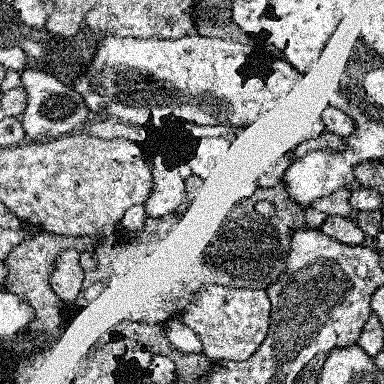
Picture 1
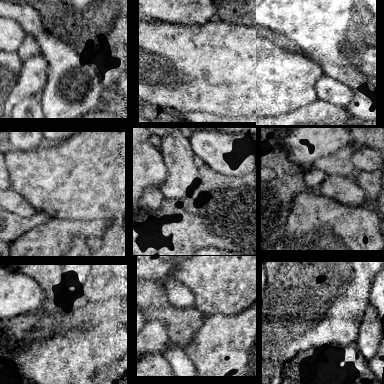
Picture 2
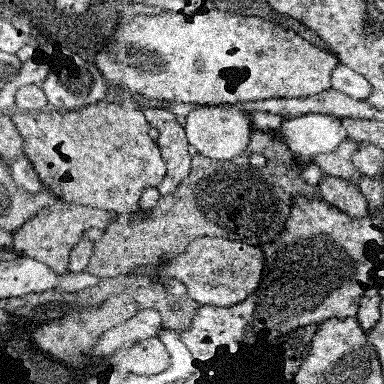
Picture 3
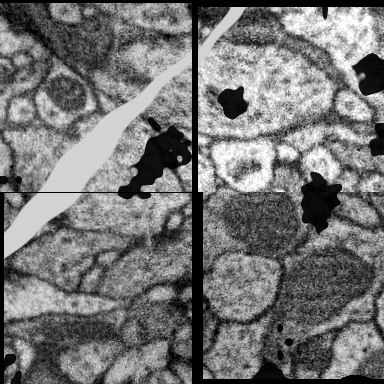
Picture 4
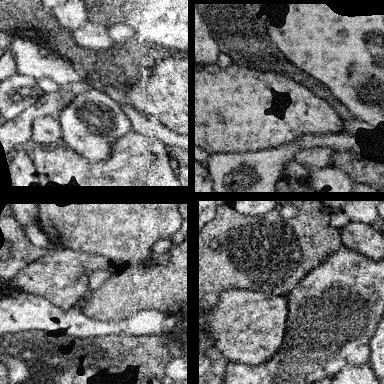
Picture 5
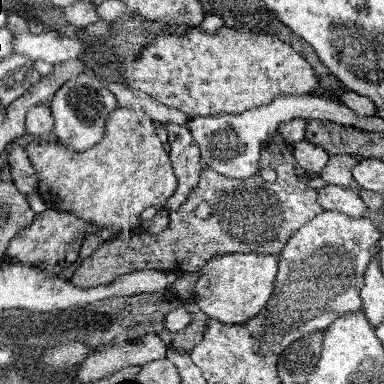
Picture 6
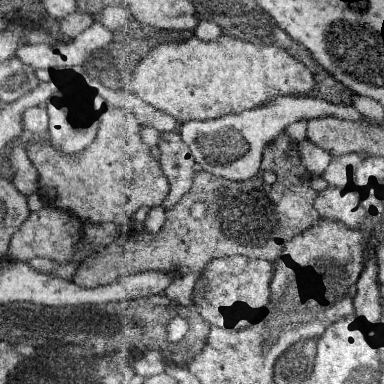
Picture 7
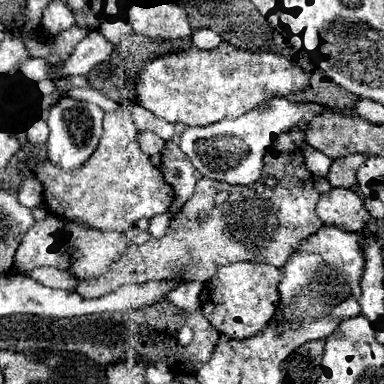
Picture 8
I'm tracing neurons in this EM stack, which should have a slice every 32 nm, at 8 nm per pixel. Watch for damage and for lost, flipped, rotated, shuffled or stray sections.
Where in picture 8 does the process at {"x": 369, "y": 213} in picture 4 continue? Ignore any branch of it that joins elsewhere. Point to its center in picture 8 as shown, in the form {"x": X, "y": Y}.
{"x": 340, "y": 207}

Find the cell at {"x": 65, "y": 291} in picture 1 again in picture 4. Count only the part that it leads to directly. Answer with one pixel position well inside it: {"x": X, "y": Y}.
{"x": 91, "y": 280}

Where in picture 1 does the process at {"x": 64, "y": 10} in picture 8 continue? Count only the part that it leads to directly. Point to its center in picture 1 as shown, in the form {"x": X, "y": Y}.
{"x": 34, "y": 5}

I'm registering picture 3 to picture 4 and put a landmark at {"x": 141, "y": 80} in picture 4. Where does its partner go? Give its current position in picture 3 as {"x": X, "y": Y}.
{"x": 149, "y": 61}

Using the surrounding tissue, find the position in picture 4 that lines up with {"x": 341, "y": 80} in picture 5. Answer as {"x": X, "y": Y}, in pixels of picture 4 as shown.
{"x": 343, "y": 48}

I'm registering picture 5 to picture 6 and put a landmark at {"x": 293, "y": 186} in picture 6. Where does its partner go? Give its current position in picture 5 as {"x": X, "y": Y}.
{"x": 315, "y": 223}

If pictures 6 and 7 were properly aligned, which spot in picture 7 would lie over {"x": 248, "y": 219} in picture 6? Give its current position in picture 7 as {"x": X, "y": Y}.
{"x": 240, "y": 221}

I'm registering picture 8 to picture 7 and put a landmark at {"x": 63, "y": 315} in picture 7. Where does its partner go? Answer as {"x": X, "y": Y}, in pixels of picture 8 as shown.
{"x": 69, "y": 326}

